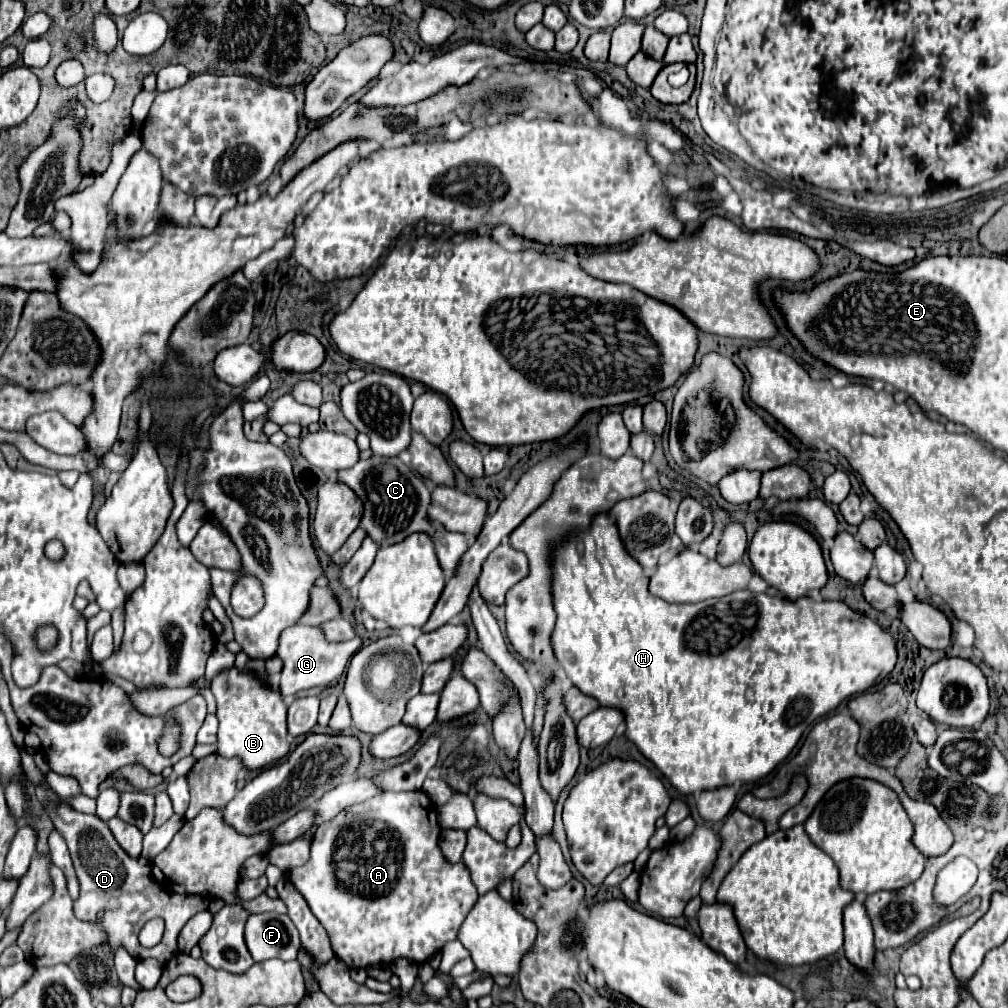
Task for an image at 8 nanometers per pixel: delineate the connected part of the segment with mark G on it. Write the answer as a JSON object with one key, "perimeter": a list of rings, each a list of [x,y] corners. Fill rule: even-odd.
{"perimeter":[[[296,624],[294,628],[286,628],[280,636],[280,646],[276,652],[276,656],[282,658],[282,662],[284,662],[282,680],[280,680],[280,694],[284,698],[290,698],[300,690],[326,686],[328,682],[332,682],[336,676],[340,676],[344,672],[348,660],[354,656],[354,652],[359,650],[362,644],[363,641],[358,636],[348,642],[328,642],[322,636],[320,626]]]}

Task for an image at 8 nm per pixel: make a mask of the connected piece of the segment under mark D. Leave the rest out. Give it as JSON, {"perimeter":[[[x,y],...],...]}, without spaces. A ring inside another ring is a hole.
{"perimeter":[[[58,804],[56,808],[48,808],[48,814],[58,830],[58,834],[66,840],[78,880],[80,880],[80,898],[74,902],[74,912],[84,922],[100,922],[102,930],[106,932],[108,946],[112,952],[118,948],[126,948],[132,958],[156,958],[158,962],[166,964],[170,956],[178,952],[176,938],[182,926],[198,912],[208,908],[208,900],[204,896],[182,896],[166,892],[152,876],[150,862],[146,858],[130,858],[118,846],[112,832],[108,830],[106,822],[98,816],[80,814],[68,808],[66,804]],[[106,908],[108,912],[98,920],[98,910]],[[152,920],[164,920],[164,936],[160,944],[154,948],[144,948],[138,942],[138,932],[142,926]]]}

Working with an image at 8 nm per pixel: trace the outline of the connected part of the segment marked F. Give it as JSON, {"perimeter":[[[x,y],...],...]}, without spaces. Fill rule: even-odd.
{"perimeter":[[[262,912],[248,916],[244,940],[254,962],[270,958],[296,960],[298,956],[300,936],[294,922],[286,914]]]}

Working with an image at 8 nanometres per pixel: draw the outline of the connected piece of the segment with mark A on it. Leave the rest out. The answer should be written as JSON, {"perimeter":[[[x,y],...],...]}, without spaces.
{"perimeter":[[[384,792],[374,796],[374,800],[366,800],[358,806],[348,808],[346,812],[338,814],[334,820],[322,824],[316,834],[314,834],[314,842],[312,842],[312,854],[310,860],[304,866],[292,868],[290,870],[290,880],[292,884],[298,888],[298,892],[306,898],[312,914],[320,920],[320,924],[326,928],[330,942],[332,942],[332,950],[336,954],[336,958],[340,958],[348,968],[368,968],[372,964],[390,964],[396,958],[408,958],[414,962],[426,962],[430,960],[446,942],[454,940],[458,934],[458,928],[462,924],[462,920],[466,918],[466,914],[470,912],[470,908],[476,904],[478,900],[478,892],[472,884],[470,872],[468,868],[458,862],[458,864],[450,864],[444,860],[440,848],[438,848],[438,836],[440,836],[440,824],[438,824],[438,812],[436,806],[432,804],[432,800],[424,794],[424,792]]]}

